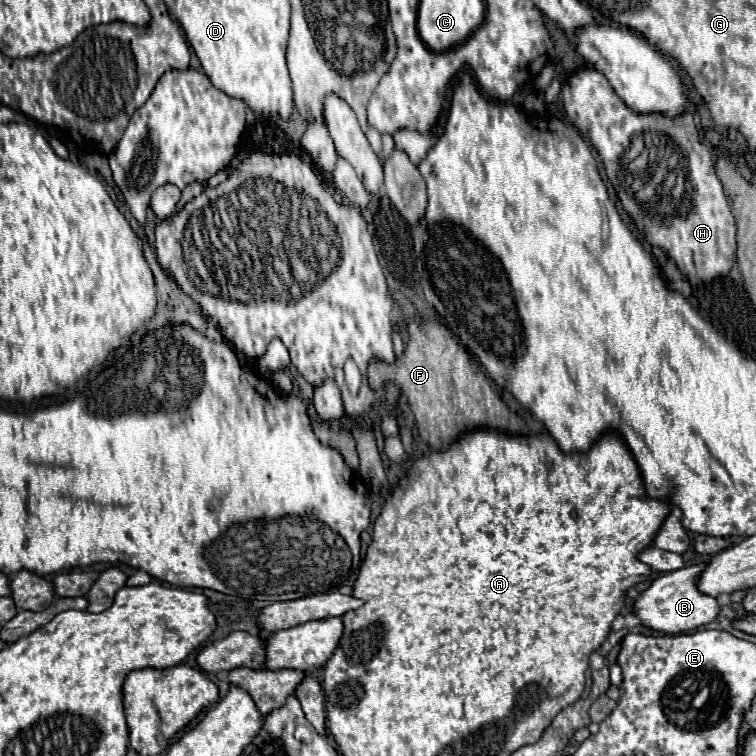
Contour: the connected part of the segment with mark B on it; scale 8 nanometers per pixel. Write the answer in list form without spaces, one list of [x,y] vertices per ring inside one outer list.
[[[693,564],[685,566],[681,570],[669,572],[659,576],[635,602],[633,602],[633,612],[641,618],[641,622],[653,630],[665,632],[665,634],[679,634],[679,632],[689,632],[699,626],[705,626],[715,620],[719,614],[721,606],[713,596],[703,594],[697,588],[697,580],[703,572],[705,564]]]

